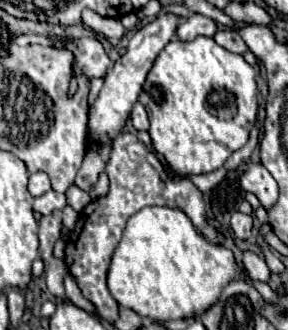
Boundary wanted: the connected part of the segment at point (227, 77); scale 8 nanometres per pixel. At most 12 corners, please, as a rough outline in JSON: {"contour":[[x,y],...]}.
{"contour":[[211,37],[173,39],[139,103],[175,173],[247,143],[255,69]]}

